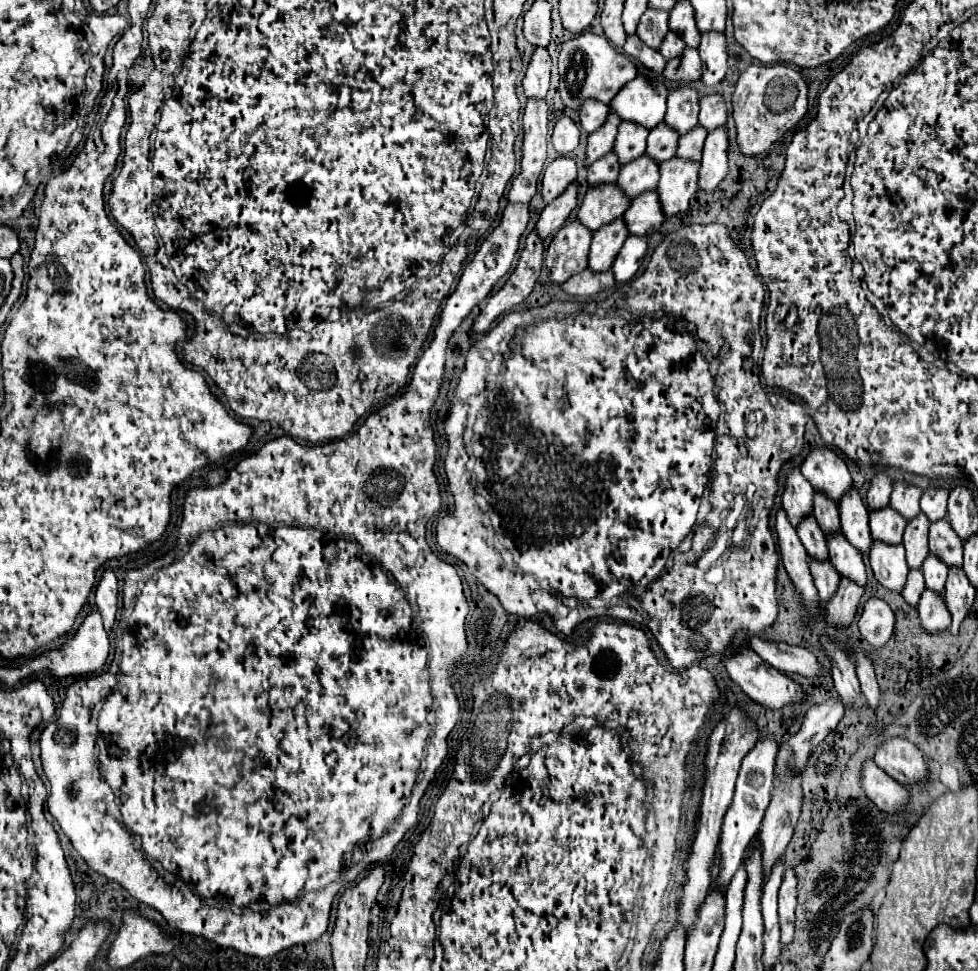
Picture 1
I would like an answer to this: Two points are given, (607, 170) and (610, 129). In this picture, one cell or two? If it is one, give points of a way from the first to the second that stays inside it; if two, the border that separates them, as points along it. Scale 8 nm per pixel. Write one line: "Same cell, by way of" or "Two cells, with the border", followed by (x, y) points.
Two cells, with the border (588, 167), (591, 166), (593, 162), (596, 162), (599, 158), (604, 157), (605, 154), (608, 154), (611, 150), (613, 150)

